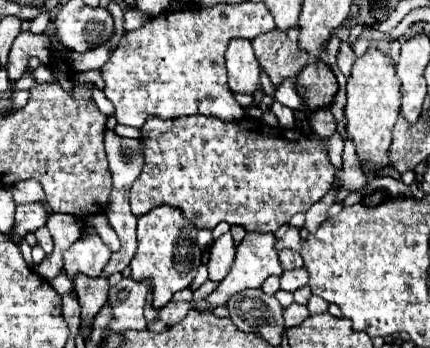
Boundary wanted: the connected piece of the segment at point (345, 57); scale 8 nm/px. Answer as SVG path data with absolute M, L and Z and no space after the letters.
M342 42L340 44L340 54L338 54L338 66L340 66L340 70L342 70L344 76L350 76L350 70L352 70L354 62L356 62L356 56L354 56L350 44Z

